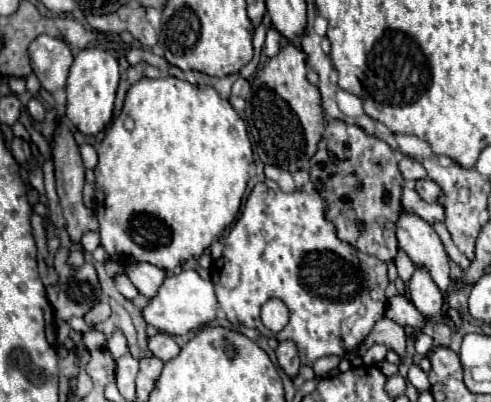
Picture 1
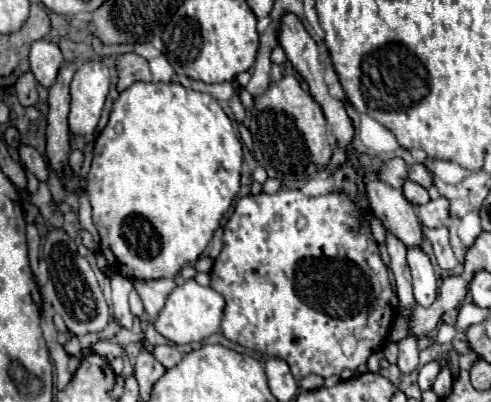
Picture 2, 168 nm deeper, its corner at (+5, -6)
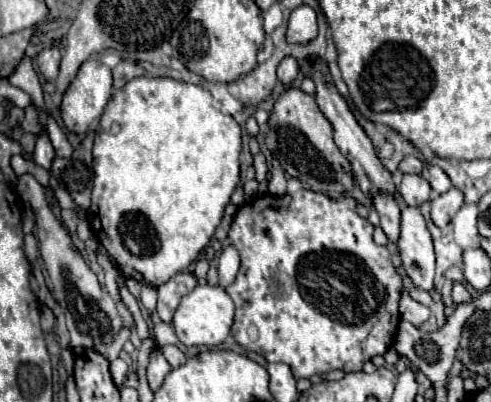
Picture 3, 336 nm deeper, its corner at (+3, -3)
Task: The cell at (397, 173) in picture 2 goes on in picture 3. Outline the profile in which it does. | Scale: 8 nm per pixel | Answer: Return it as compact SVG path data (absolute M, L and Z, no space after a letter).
M408 155L402 159L402 163L398 165L400 173L420 173L424 167L424 163L420 159L416 159L414 155Z

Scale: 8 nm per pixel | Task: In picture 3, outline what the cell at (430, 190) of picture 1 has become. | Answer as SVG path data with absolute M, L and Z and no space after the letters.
M404 175L398 191L400 191L402 199L406 201L406 205L412 205L412 207L426 203L432 193L428 181L424 181L424 177L420 177L420 175Z

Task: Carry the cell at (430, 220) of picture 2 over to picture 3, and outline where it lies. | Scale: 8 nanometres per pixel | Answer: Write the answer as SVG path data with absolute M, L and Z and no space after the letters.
M456 187L448 189L448 191L442 193L442 195L436 195L436 197L430 201L430 205L432 205L432 209L430 209L432 221L434 221L438 227L446 227L446 225L452 221L452 217L458 213L458 209L462 207L462 201L464 201L464 195L462 195L462 191L458 191Z

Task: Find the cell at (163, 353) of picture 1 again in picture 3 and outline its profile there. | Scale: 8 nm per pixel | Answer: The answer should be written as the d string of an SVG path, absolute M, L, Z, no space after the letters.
M166 345L166 347L160 347L162 355L166 357L166 361L172 365L172 367L178 367L186 361L186 355L176 347L176 345Z

